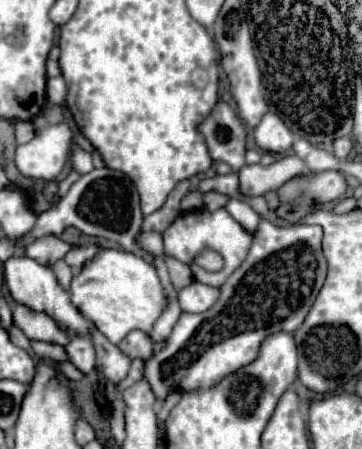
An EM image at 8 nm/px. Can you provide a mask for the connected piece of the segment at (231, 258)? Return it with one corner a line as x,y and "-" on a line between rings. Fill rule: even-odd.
225,207
217,209
217,211
207,211
207,209
197,209
197,211
187,211
187,213
181,213
169,227
167,231
163,233
163,241
165,241
165,255
169,257
175,257
179,259
181,263
187,263
189,267
193,267
193,275
195,275
195,281
199,283
207,283
207,285
223,285
225,279
243,263
243,259
247,257
247,251
251,247
251,235
227,213
-
205,249
211,249
211,251
217,251
225,265
221,271
205,271
201,269
199,265
195,265
195,257
205,251

